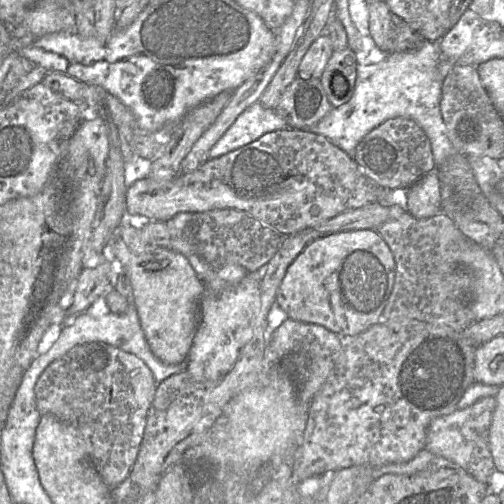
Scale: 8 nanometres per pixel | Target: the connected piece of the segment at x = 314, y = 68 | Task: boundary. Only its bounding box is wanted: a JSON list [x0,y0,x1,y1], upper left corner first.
[297,33,333,79]

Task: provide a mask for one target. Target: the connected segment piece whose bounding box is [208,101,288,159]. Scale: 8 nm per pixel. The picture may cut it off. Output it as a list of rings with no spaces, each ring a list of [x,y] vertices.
[[[257,101],[245,109],[216,141],[209,151],[208,159],[232,152],[268,132],[286,128],[286,122],[276,109],[265,108]]]

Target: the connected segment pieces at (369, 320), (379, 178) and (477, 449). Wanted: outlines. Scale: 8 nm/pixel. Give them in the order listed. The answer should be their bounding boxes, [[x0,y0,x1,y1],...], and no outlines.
[[276,230,396,336],[354,118,436,189],[425,397,496,483]]

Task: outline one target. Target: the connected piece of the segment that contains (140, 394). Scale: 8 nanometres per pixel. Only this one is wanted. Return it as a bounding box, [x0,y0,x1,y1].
[35,342,157,490]

